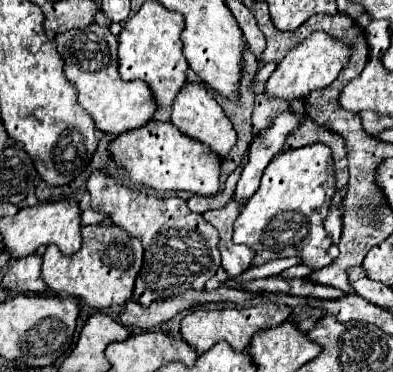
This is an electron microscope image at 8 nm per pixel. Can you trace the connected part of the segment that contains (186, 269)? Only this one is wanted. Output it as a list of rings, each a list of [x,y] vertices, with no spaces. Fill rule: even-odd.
[[[102,170],[92,172],[86,180],[86,186],[92,196],[92,208],[108,212],[112,224],[124,228],[128,236],[142,240],[144,264],[134,286],[134,298],[142,306],[150,306],[154,300],[180,294],[188,288],[202,290],[204,282],[218,272],[218,232],[202,218],[202,214],[190,212],[186,200],[178,196],[146,196],[124,186],[114,176]]]

